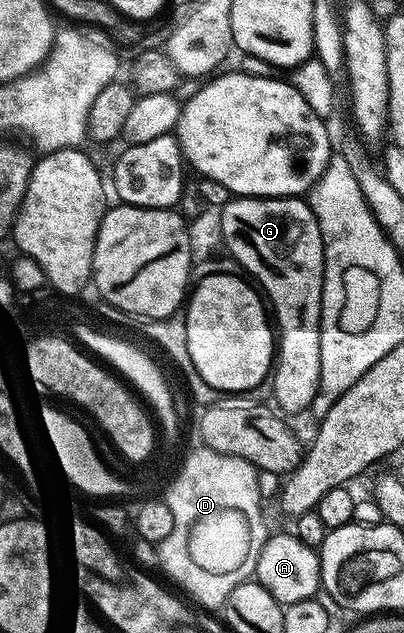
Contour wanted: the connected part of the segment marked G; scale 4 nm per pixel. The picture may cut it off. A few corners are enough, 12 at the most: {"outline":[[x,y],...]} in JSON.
{"outline":[[300,198],[221,208],[274,313],[287,415],[320,390],[324,246]]}

